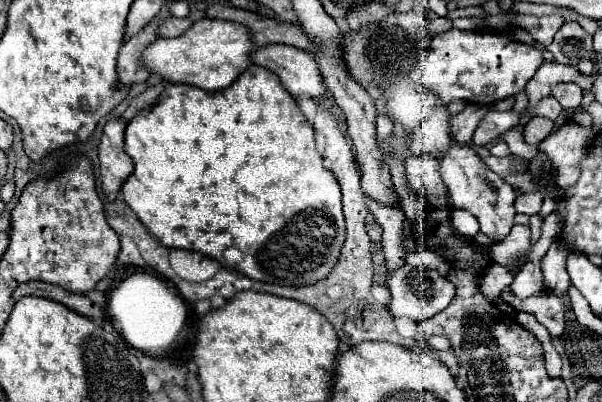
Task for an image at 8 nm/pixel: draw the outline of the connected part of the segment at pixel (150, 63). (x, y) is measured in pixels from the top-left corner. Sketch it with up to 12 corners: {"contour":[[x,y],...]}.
{"contour":[[199,19],[141,51],[167,83],[225,89],[251,65],[243,25]]}

